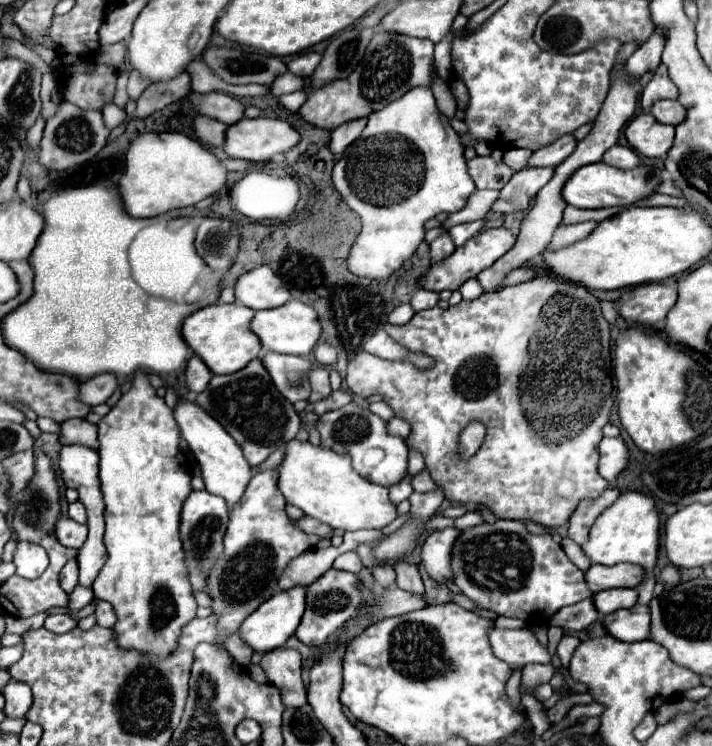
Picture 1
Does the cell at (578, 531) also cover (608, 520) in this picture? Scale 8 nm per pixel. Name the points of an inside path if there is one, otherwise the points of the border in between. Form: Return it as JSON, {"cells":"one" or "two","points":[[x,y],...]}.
{"cells":"two","points":[[582,546],[589,540],[590,528],[594,525],[596,518],[606,508],[609,508],[618,499],[618,496],[620,496],[621,491]]}

